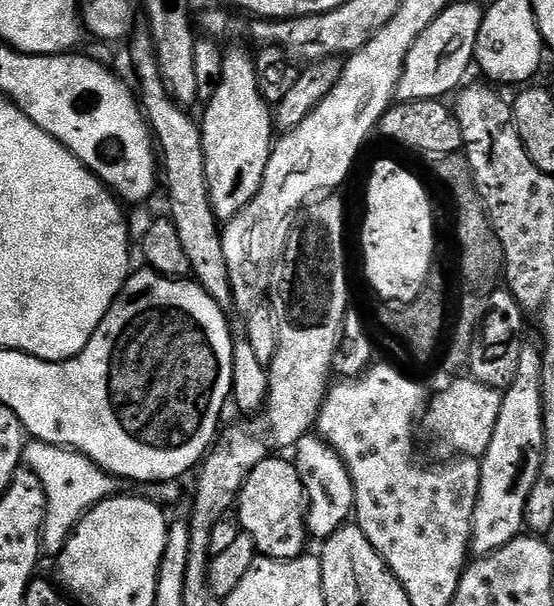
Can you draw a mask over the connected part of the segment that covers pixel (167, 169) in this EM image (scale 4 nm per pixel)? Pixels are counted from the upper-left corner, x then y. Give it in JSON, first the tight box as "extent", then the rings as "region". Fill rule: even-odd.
{"extent":[131,30,233,310],"region":[[[140,30],[131,37],[132,64],[136,67],[136,78],[140,82],[138,87],[142,99],[142,111],[152,129],[155,147],[158,149],[158,160],[162,165],[162,182],[168,186],[168,212],[167,215],[174,222],[178,230],[178,239],[186,249],[186,258],[190,258],[192,267],[191,279],[201,284],[214,298],[214,302],[221,308],[228,310],[233,307],[232,291],[230,290],[230,272],[226,270],[226,254],[222,250],[222,224],[214,214],[214,206],[210,206],[210,186],[206,186],[206,154],[202,150],[202,134],[200,125],[187,116],[185,109],[177,104],[176,99],[168,92],[166,82],[162,78],[162,70],[158,66],[156,43],[147,31]]]}

